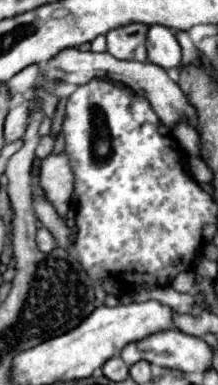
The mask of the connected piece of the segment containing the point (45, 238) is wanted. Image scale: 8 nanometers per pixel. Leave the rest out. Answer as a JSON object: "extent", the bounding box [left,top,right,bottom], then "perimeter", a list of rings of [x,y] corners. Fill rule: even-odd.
{"extent":[37,226,55,252],"perimeter":[[[41,226],[39,230],[37,230],[37,246],[39,246],[39,250],[41,252],[51,252],[53,248],[55,248],[55,240],[53,240],[53,236],[51,236],[51,232],[45,228],[45,226]]]}

